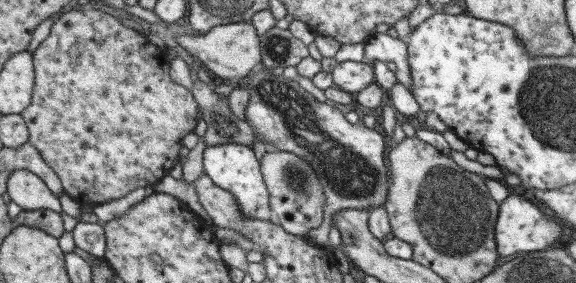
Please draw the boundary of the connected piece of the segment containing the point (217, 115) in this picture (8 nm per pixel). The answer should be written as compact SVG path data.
M198 79L197 82L192 82L189 89L197 103L200 117L207 125L205 134L201 137L203 145L207 147L237 143L251 148L254 141L261 142L244 119L237 119L230 112L227 98L215 94L213 87Z

